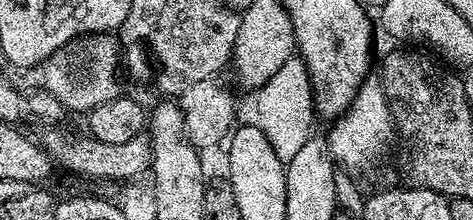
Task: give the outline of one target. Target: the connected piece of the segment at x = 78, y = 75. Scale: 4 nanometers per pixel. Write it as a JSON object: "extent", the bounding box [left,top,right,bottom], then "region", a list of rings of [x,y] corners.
{"extent":[24,32,123,114],"region":[[[95,32],[77,37],[70,44],[47,57],[42,64],[37,64],[24,73],[26,82],[30,84],[28,87],[51,94],[70,113],[88,114],[95,106],[103,106],[103,102],[111,102],[123,92],[120,82],[117,81],[117,66],[119,70],[119,65],[123,60],[123,52],[119,46],[117,49],[116,39],[118,40],[116,35],[108,32]]]}

